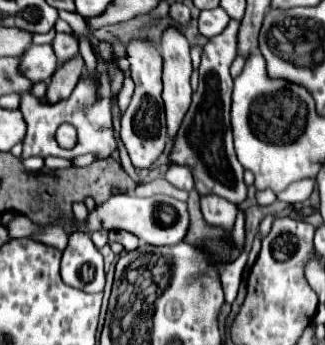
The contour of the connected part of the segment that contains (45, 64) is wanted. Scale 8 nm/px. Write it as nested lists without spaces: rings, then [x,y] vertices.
[[[31,44],[19,62],[19,72],[31,82],[47,82],[55,70],[57,70],[57,60],[49,44],[47,46]]]

